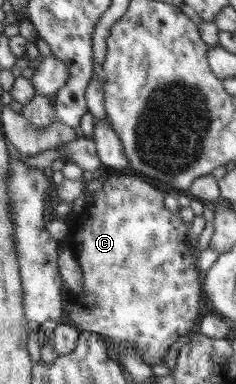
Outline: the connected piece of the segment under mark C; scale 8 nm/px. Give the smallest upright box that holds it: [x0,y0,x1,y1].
[64,172,203,366]

